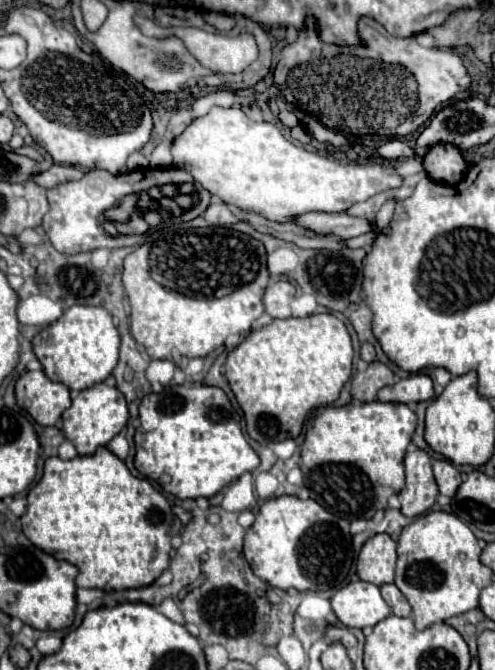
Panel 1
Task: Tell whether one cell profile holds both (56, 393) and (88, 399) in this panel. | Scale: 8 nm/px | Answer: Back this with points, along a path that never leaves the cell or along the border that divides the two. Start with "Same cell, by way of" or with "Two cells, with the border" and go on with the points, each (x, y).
Two cells, with the border (58, 425), (60, 419), (62, 418), (63, 412), (65, 412), (67, 408), (70, 408), (72, 396)

